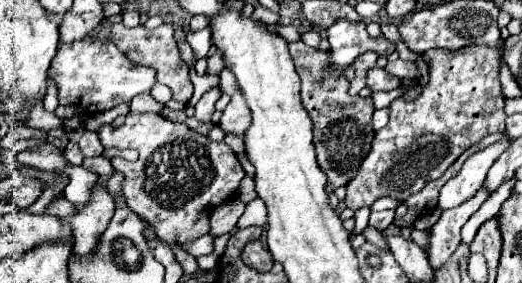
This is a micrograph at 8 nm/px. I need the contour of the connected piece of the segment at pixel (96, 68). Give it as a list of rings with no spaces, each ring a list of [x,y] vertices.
[[[75,40],[69,44],[59,44],[57,56],[51,62],[49,78],[59,90],[59,106],[75,106],[83,114],[103,112],[121,102],[131,102],[137,94],[151,90],[155,80],[155,70],[131,62],[117,46]]]

